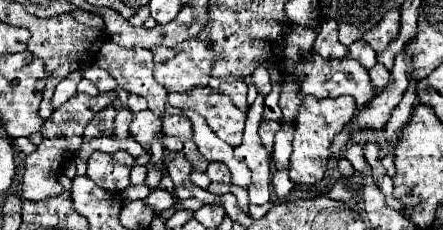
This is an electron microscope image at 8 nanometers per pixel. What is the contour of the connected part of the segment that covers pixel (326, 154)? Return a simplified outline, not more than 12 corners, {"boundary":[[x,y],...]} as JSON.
{"boundary":[[301,97],[289,175],[315,185],[333,137],[353,119],[353,97]]}

